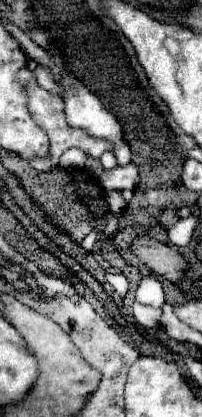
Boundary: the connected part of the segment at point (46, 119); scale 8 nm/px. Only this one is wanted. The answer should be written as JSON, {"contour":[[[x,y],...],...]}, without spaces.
{"contour":[[[21,70],[21,72],[19,72],[19,80],[21,80],[23,86],[25,86],[25,92],[27,92],[27,98],[29,98],[29,112],[31,112],[31,116],[33,116],[33,120],[35,120],[39,126],[43,126],[43,130],[47,132],[49,142],[51,142],[51,156],[49,156],[49,160],[43,162],[41,158],[35,158],[35,162],[31,162],[31,166],[33,166],[35,170],[51,170],[53,166],[57,166],[61,154],[63,154],[65,150],[69,150],[69,148],[80,148],[88,156],[93,158],[100,158],[106,151],[114,151],[114,147],[107,141],[95,139],[82,129],[67,126],[65,110],[63,110],[63,100],[61,100],[59,96],[53,96],[53,94],[47,92],[47,90],[43,90],[43,88],[37,84],[37,80],[35,80],[35,76],[33,76],[31,70]]]}

